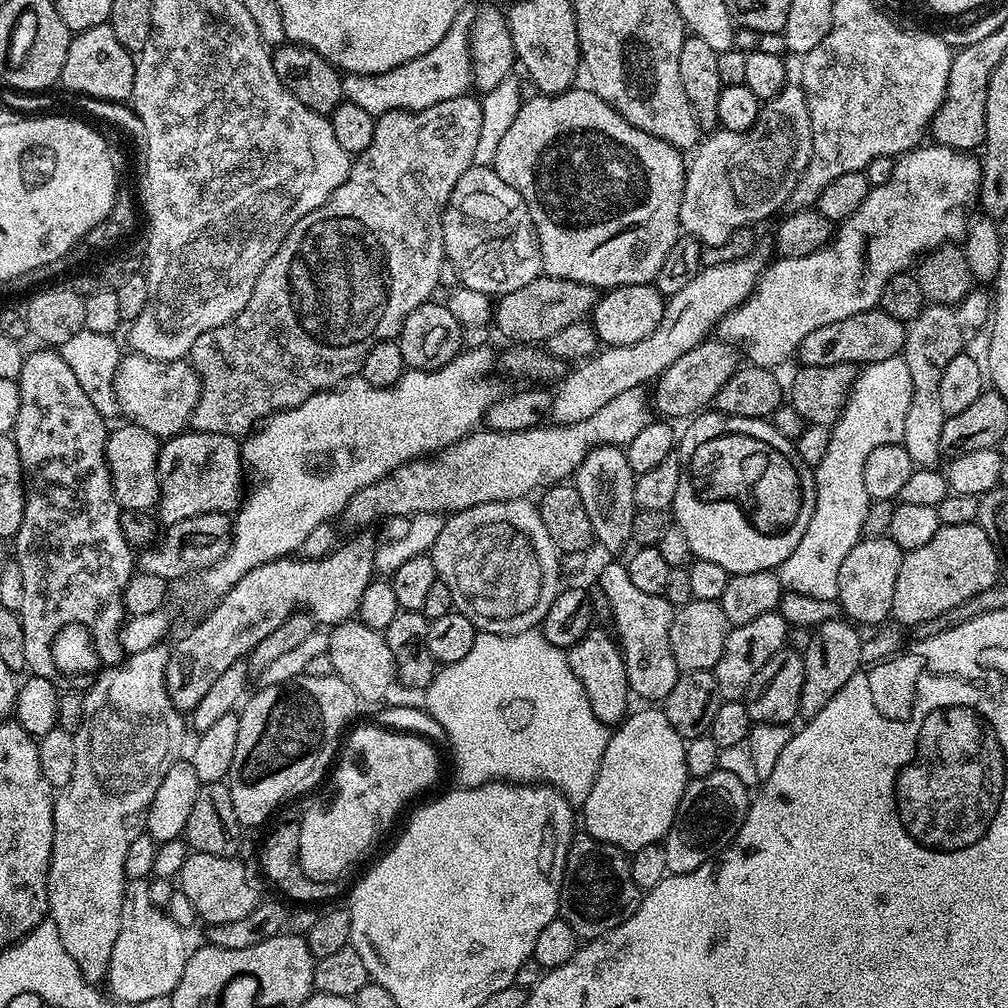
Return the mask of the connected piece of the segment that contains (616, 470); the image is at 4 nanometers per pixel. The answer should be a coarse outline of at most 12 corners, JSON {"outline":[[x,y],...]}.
{"outline":[[612,444],[574,473],[593,539],[610,552],[633,539],[636,474]]}

